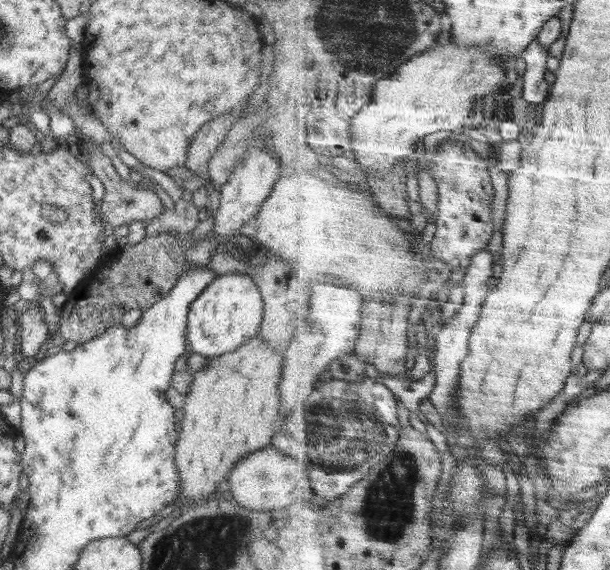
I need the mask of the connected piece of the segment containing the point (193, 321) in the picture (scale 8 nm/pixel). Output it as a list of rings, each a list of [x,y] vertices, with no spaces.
[[[245,274],[216,276],[191,304],[186,339],[188,348],[207,358],[237,350],[245,341],[259,334],[264,303],[258,286]]]

